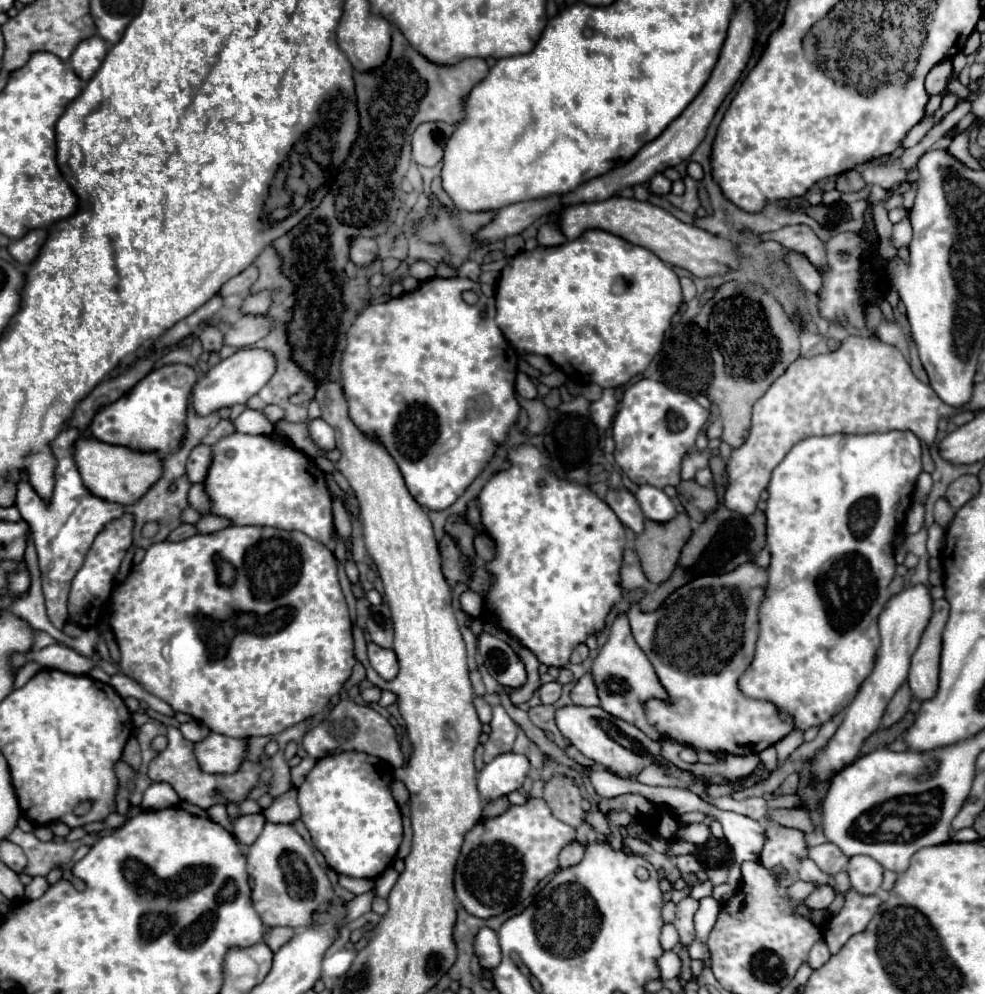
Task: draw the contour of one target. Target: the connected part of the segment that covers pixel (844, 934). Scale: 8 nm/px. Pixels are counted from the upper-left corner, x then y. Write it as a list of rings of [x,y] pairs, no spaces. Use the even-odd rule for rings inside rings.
[[[849,889],[845,893],[843,909],[833,915],[823,929],[823,939],[829,945],[829,951],[839,953],[839,949],[849,941],[849,937],[861,933],[879,905],[881,899],[877,895],[861,895],[855,889]]]

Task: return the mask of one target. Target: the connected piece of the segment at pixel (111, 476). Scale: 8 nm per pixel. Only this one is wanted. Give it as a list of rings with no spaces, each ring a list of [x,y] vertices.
[[[79,439],[75,443],[75,461],[85,487],[89,487],[93,495],[121,505],[137,503],[163,473],[163,459],[157,451],[133,451],[129,447],[107,445],[97,439]]]

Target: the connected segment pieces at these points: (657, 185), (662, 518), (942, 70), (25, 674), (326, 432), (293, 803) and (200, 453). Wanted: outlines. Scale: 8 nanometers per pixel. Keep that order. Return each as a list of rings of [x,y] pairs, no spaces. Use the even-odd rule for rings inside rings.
[[[657,173],[657,175],[649,181],[649,189],[651,189],[651,193],[655,193],[655,195],[667,195],[667,193],[671,191],[671,181],[665,179],[661,173]]]
[[[641,485],[639,491],[635,493],[635,497],[637,497],[645,517],[649,517],[653,521],[665,523],[677,515],[673,501],[663,493],[663,489],[657,489],[651,485]]]
[[[945,59],[941,61],[939,65],[935,65],[929,75],[927,75],[927,81],[925,81],[925,87],[927,87],[927,93],[929,95],[939,95],[945,91],[947,87],[947,79],[951,75],[951,61]]]
[[[29,661],[29,663],[25,663],[21,669],[17,669],[17,673],[15,673],[15,687],[21,687],[21,685],[25,685],[33,675],[37,675],[39,671],[41,671],[43,667],[39,665],[39,663],[35,663],[35,661]]]
[[[313,419],[309,423],[309,433],[311,433],[311,439],[325,451],[333,449],[335,447],[335,437],[333,437],[333,429],[323,421],[323,419]]]
[[[289,789],[287,793],[283,793],[281,797],[277,797],[273,801],[273,805],[269,809],[263,811],[265,819],[271,823],[293,823],[301,817],[301,809],[297,805],[297,789]]]
[[[197,445],[187,459],[185,477],[189,477],[191,483],[203,483],[207,469],[209,469],[209,463],[211,463],[211,447]]]

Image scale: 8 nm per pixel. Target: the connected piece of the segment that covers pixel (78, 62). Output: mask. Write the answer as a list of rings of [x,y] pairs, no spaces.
[[[93,35],[77,45],[77,49],[73,51],[69,61],[71,61],[71,67],[75,69],[75,73],[83,81],[89,81],[93,77],[93,73],[99,69],[101,61],[105,59],[107,47],[109,45],[99,35]]]

